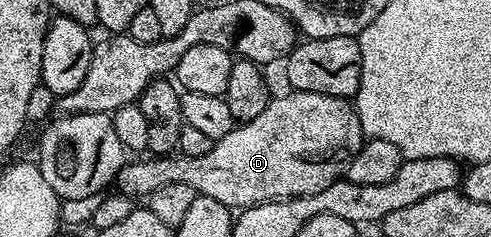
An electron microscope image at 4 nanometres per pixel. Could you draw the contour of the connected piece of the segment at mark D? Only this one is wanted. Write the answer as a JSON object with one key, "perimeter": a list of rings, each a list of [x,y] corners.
{"perimeter":[[[285,91],[282,97],[274,96],[267,103],[267,107],[263,107],[263,112],[257,118],[250,121],[242,121],[227,135],[223,135],[223,139],[213,142],[211,151],[207,151],[207,155],[199,155],[192,157],[186,153],[177,151],[170,156],[146,156],[144,159],[126,160],[125,166],[117,173],[115,189],[118,189],[125,197],[141,197],[147,199],[152,193],[157,191],[159,187],[165,187],[167,183],[187,183],[193,188],[194,194],[198,197],[206,197],[207,199],[215,199],[218,203],[223,203],[230,211],[240,211],[242,209],[251,208],[255,204],[261,204],[264,201],[287,200],[290,197],[301,197],[315,195],[324,188],[329,187],[337,180],[343,177],[346,167],[351,163],[353,156],[359,152],[363,144],[363,134],[361,132],[361,124],[359,123],[359,115],[357,114],[354,102],[352,100],[336,97],[335,95],[319,95],[315,91]]]}

